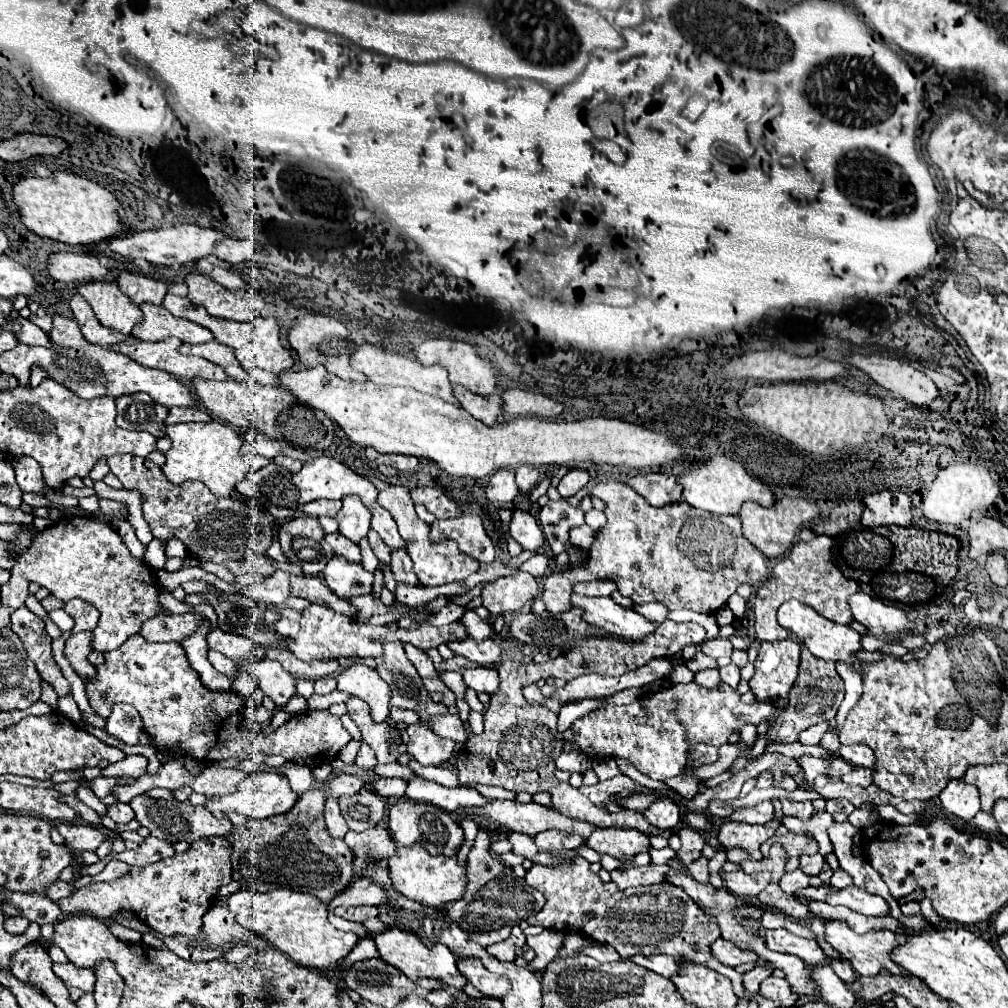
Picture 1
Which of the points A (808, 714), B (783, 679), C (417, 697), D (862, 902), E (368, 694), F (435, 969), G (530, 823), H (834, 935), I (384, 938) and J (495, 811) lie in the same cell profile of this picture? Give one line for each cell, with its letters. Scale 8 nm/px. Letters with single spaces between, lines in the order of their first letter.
A
B
C
D
E
F I
G J
H

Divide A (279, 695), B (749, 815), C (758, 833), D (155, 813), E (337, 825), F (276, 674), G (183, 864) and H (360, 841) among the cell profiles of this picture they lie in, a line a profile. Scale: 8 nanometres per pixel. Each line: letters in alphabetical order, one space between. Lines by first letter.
A F
B
C
D
E
G
H

